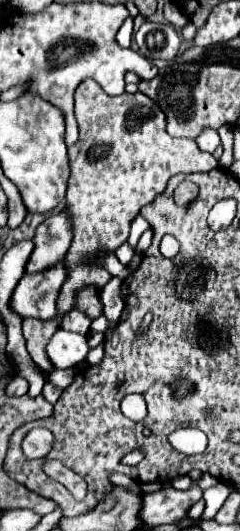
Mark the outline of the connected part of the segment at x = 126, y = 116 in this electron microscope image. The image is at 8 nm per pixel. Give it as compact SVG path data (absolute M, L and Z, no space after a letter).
M87 79L83 85L79 85L75 93L75 117L79 121L79 141L69 147L69 165L71 165L71 177L67 187L67 209L73 217L73 241L67 251L67 267L69 267L69 279L63 283L61 295L59 295L59 317L55 321L41 321L41 319L23 319L23 337L27 341L27 351L37 361L39 367L45 371L51 371L51 363L45 355L45 345L51 339L51 335L59 329L61 317L73 309L75 303L75 289L81 289L85 285L95 285L99 289L105 287L105 283L111 279L111 275L105 269L97 269L91 265L83 265L87 257L91 257L97 251L115 251L121 243L129 237L131 221L141 213L141 209L149 203L153 203L167 187L169 179L177 173L201 173L211 171L219 163L211 153L199 151L197 143L193 139L177 139L167 133L167 119L165 113L143 93L123 93L119 97L107 97L103 89Z

